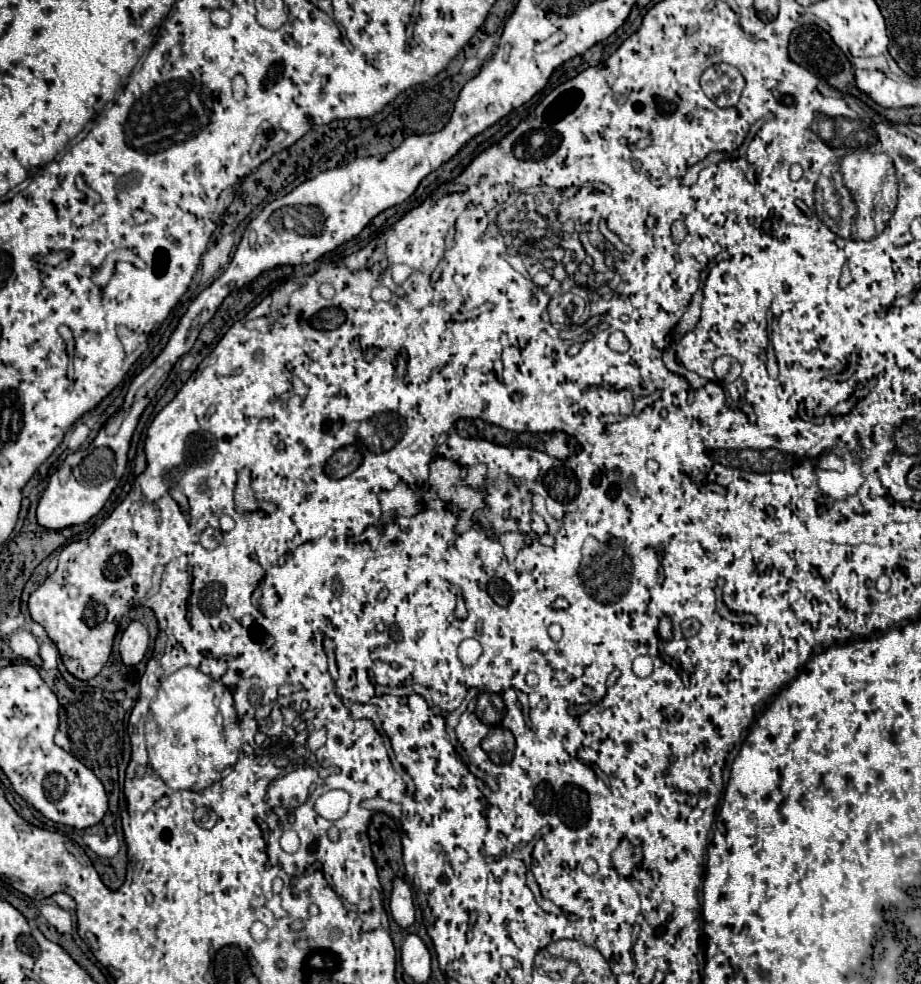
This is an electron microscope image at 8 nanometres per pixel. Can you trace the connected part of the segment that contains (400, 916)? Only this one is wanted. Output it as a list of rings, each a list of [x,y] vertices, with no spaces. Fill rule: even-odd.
[[[393,878],[391,880],[391,886],[393,886],[389,904],[391,918],[397,922],[397,926],[407,928],[415,920],[415,908],[411,890],[409,890],[409,886],[401,878]]]

